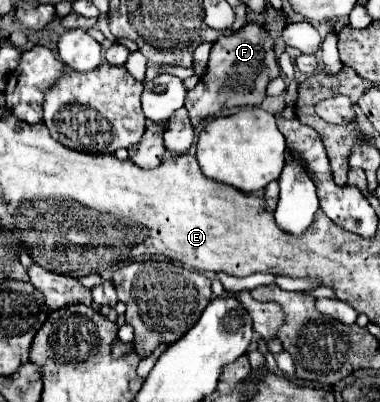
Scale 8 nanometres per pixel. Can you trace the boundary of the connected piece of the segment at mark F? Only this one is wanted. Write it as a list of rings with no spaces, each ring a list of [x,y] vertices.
[[[247,22],[245,28],[219,38],[211,48],[207,72],[201,76],[199,84],[187,92],[185,108],[189,110],[191,124],[197,126],[201,120],[217,116],[223,108],[259,106],[265,98],[267,84],[279,76],[273,46],[275,42],[271,32],[257,22]]]

